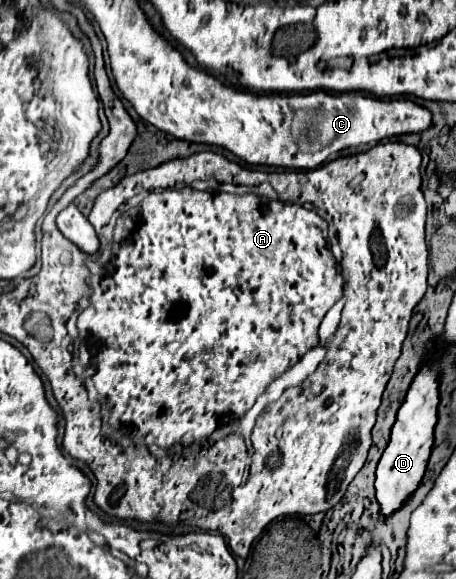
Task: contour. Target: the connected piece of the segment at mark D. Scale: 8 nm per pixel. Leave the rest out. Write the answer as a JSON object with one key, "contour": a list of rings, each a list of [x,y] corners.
{"contour":[[[424,363],[416,375],[414,385],[410,387],[406,401],[402,403],[396,423],[392,427],[392,437],[378,461],[376,469],[376,499],[380,503],[380,515],[388,517],[408,501],[408,497],[420,485],[426,471],[426,461],[434,443],[434,425],[436,425],[436,407],[438,407],[438,381],[432,363]]]}

